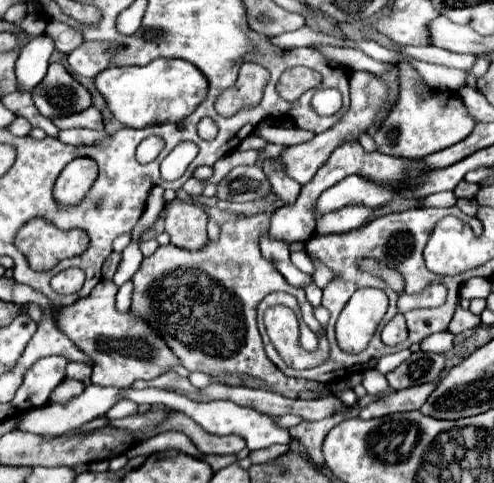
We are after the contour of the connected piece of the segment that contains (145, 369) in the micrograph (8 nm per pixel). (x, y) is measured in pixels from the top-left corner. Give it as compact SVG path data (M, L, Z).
M100 281L94 291L72 303L72 307L58 307L54 311L56 327L70 337L80 351L92 359L92 383L102 387L130 387L138 379L154 379L168 373L172 365L178 365L174 353L166 343L132 311L116 311L116 285L112 281Z

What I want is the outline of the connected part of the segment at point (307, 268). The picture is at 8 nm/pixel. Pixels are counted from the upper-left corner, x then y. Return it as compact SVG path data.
M297 251L291 253L291 261L300 271L304 271L304 273L308 273L308 275L312 275L312 271L314 271L314 265L312 265L312 260L306 254L305 251Z

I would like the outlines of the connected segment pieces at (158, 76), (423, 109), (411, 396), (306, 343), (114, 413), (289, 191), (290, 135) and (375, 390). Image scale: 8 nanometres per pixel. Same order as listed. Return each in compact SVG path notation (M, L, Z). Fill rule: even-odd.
M154 59L152 63L148 63L144 67L110 67L110 69L104 69L102 73L98 73L94 77L94 85L96 85L98 93L104 97L110 113L122 125L134 127L134 129L160 125L160 123L166 123L166 121L176 123L176 121L184 119L206 97L206 87L208 87L206 77L192 63L182 61L182 59Z
M396 63L398 71L398 99L392 105L390 113L374 133L374 143L380 153L406 157L406 159L422 159L430 153L442 151L470 135L476 121L468 115L464 103L454 91L454 107L450 107L452 91L438 89L428 85L418 71L410 63Z
M436 381L426 383L426 385L408 387L408 389L402 389L402 391L392 391L388 395L384 395L382 399L366 405L361 410L359 417L363 420L369 420L374 419L374 417L386 417L386 415L392 415L392 413L416 411L426 403L426 399L430 397L430 393L434 389L436 389Z
M298 313L298 321L300 321L300 345L302 345L302 349L306 349L306 351L316 351L316 349L318 349L316 335L304 325L304 321L300 319L300 313Z
M120 401L118 405L114 405L108 413L106 413L106 417L108 419L120 419L120 417L128 417L128 415L132 415L132 413L136 413L136 403L132 403L132 401Z
M276 158L267 159L262 165L262 169L271 183L272 192L284 205L292 205L299 195L301 185L296 181L292 181L290 177L286 177L286 174L280 165L276 163Z
M260 125L256 131L258 131L258 137L266 139L268 143L276 143L276 145L298 145L298 143L306 143L312 139L312 133L300 127Z
M376 369L366 371L366 391L372 397L380 397L382 393L388 391L388 381L384 375L380 375Z

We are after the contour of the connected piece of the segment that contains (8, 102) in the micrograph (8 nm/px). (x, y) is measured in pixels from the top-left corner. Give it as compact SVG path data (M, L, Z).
M10 93L10 95L4 95L2 97L2 105L6 105L6 109L14 111L16 117L24 117L32 123L32 127L40 127L44 129L48 136L57 137L59 129L56 129L56 125L50 121L50 119L42 119L42 115L38 115L38 109L34 107L32 103L32 97L30 93Z

